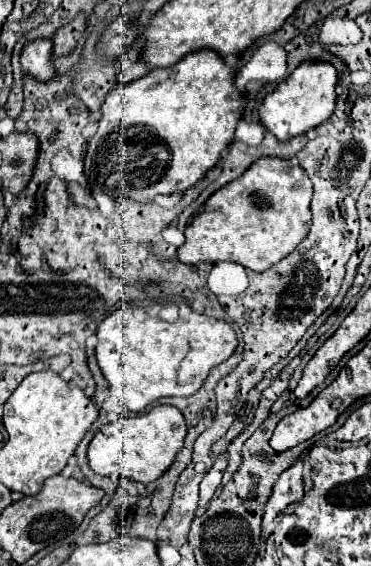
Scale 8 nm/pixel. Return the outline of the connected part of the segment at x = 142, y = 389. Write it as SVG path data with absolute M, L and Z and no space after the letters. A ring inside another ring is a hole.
M179 304L175 322L159 316L159 306L119 308L97 328L97 362L103 376L119 390L129 412L143 412L159 398L191 396L207 380L209 372L225 362L237 348L233 328L217 318L197 314L187 304Z

